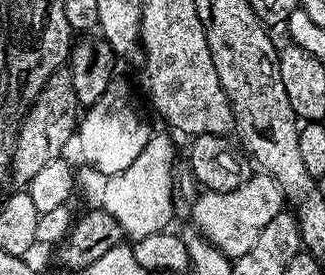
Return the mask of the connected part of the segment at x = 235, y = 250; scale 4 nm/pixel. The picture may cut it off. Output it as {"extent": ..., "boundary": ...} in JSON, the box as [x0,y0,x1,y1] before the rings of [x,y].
{"extent":[191,171,285,259],"boundary":[[[262,171],[248,176],[233,191],[200,192],[195,206],[191,209],[191,221],[196,225],[198,236],[204,237],[211,245],[217,246],[222,253],[232,259],[245,255],[253,243],[265,231],[265,226],[273,220],[273,215],[284,212],[285,198],[281,187],[275,180]]]}

